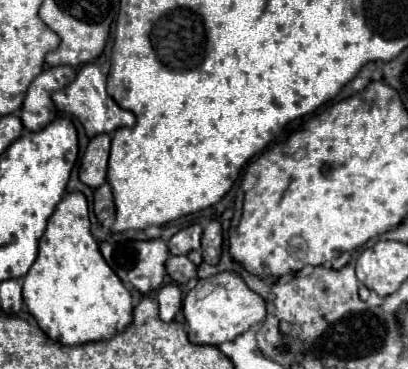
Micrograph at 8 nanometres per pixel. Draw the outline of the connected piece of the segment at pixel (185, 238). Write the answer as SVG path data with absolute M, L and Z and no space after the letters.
M191 224L183 230L179 230L171 240L169 240L169 250L173 256L181 256L187 254L191 250L199 250L201 244L201 226L199 224Z

